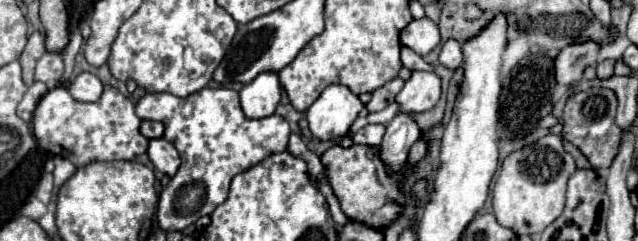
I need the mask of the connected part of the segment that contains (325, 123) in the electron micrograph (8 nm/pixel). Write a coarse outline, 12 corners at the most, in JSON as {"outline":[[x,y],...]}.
{"outline":[[335,83],[305,115],[311,133],[343,137],[363,103]]}

